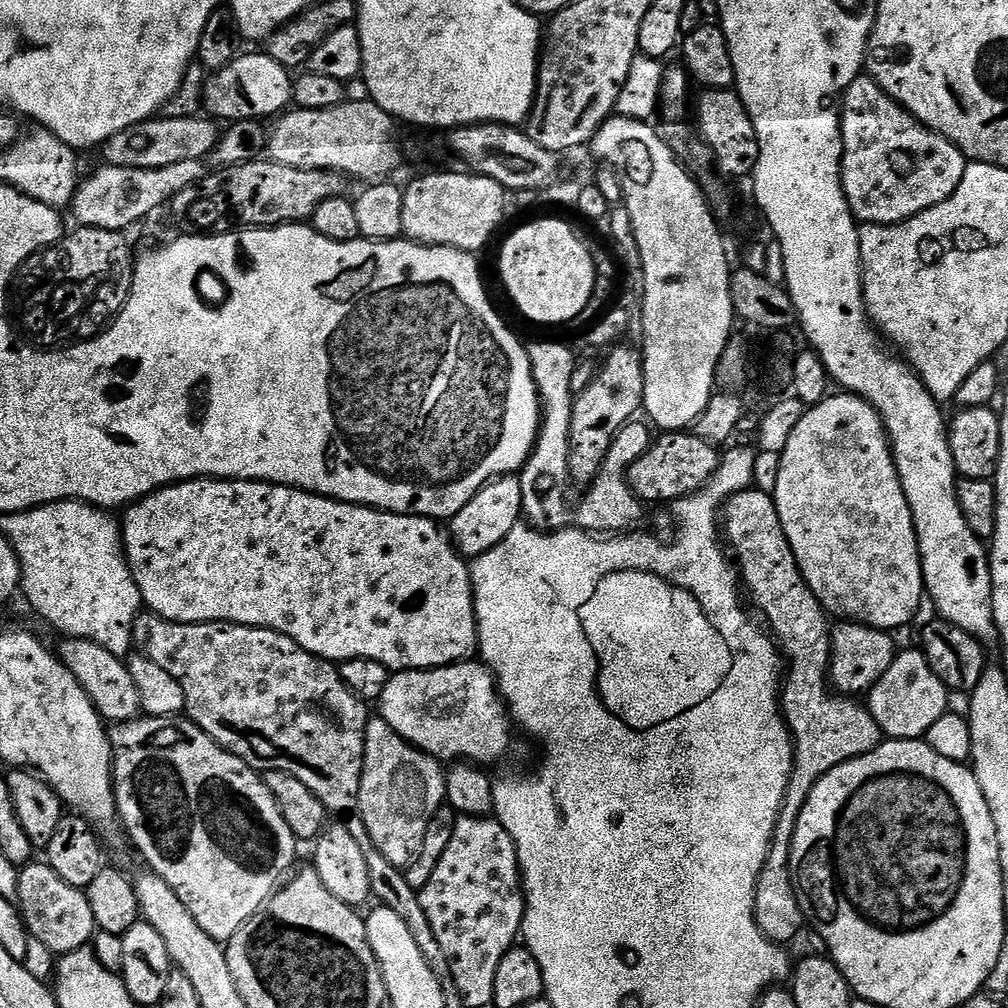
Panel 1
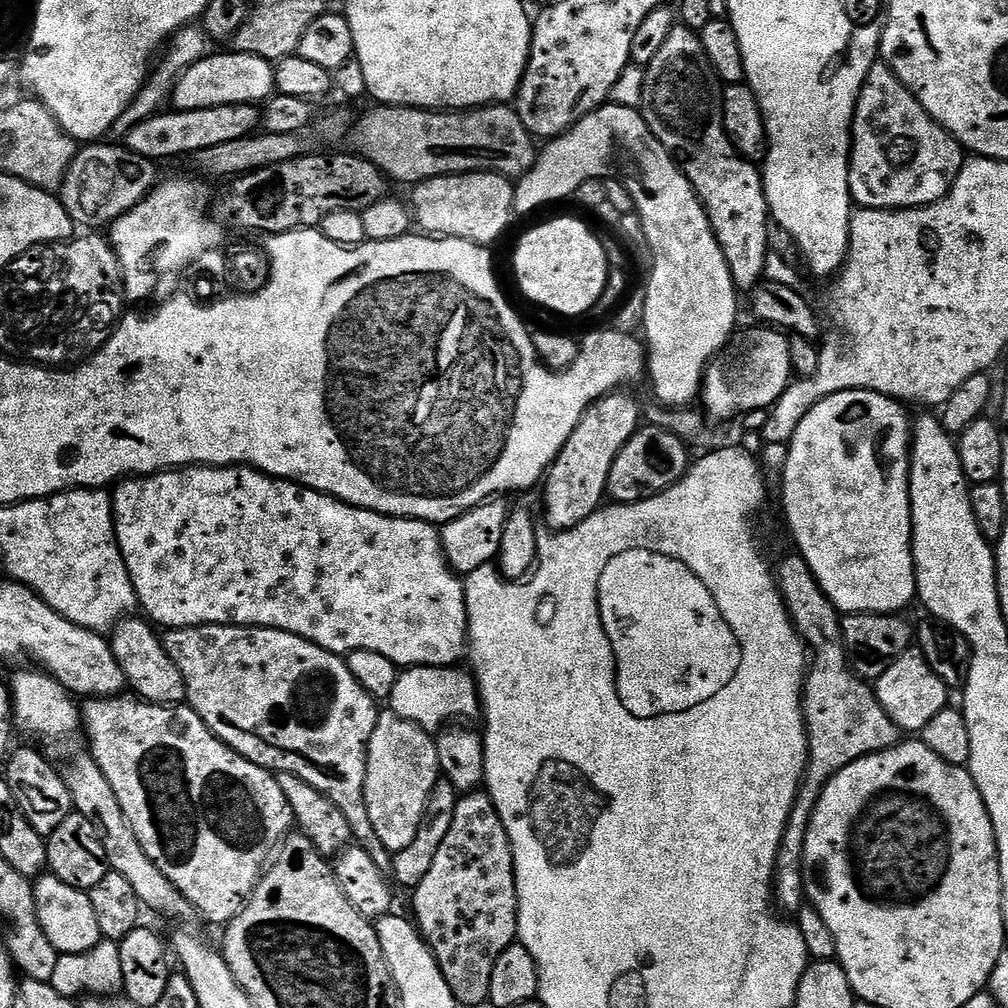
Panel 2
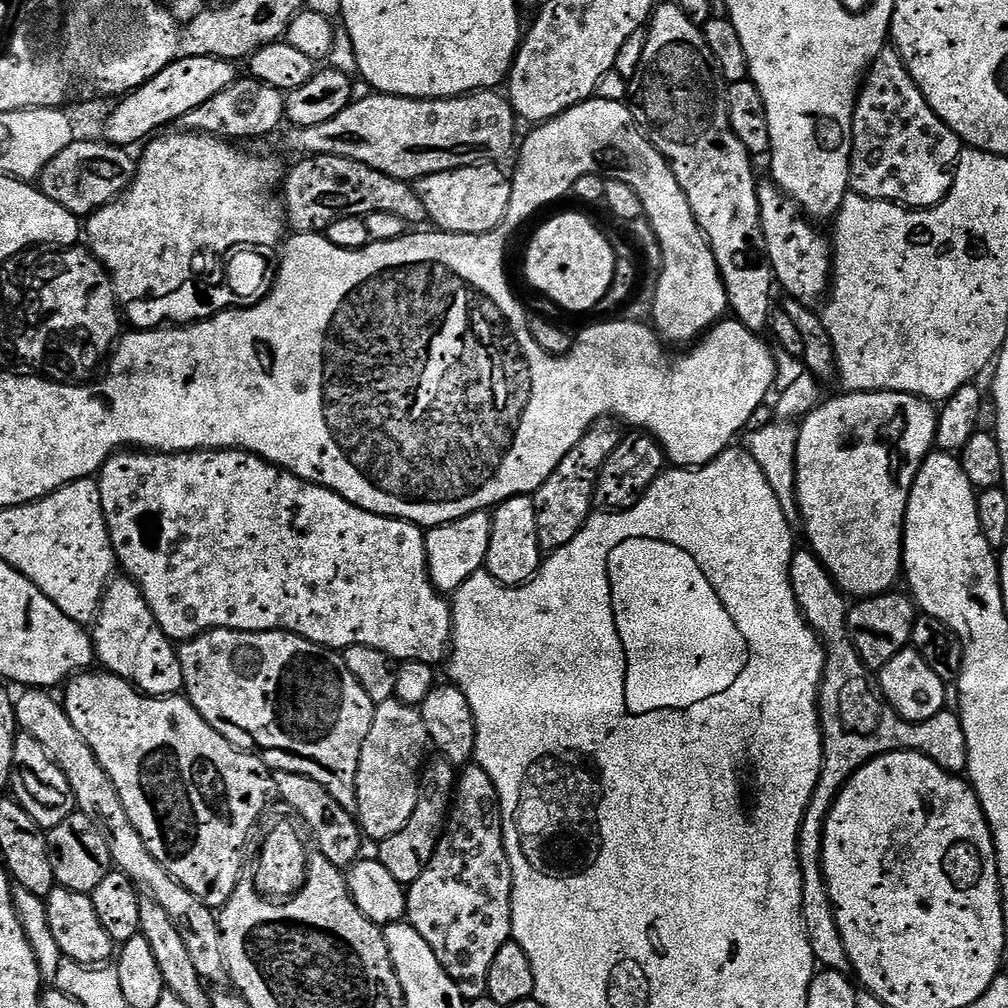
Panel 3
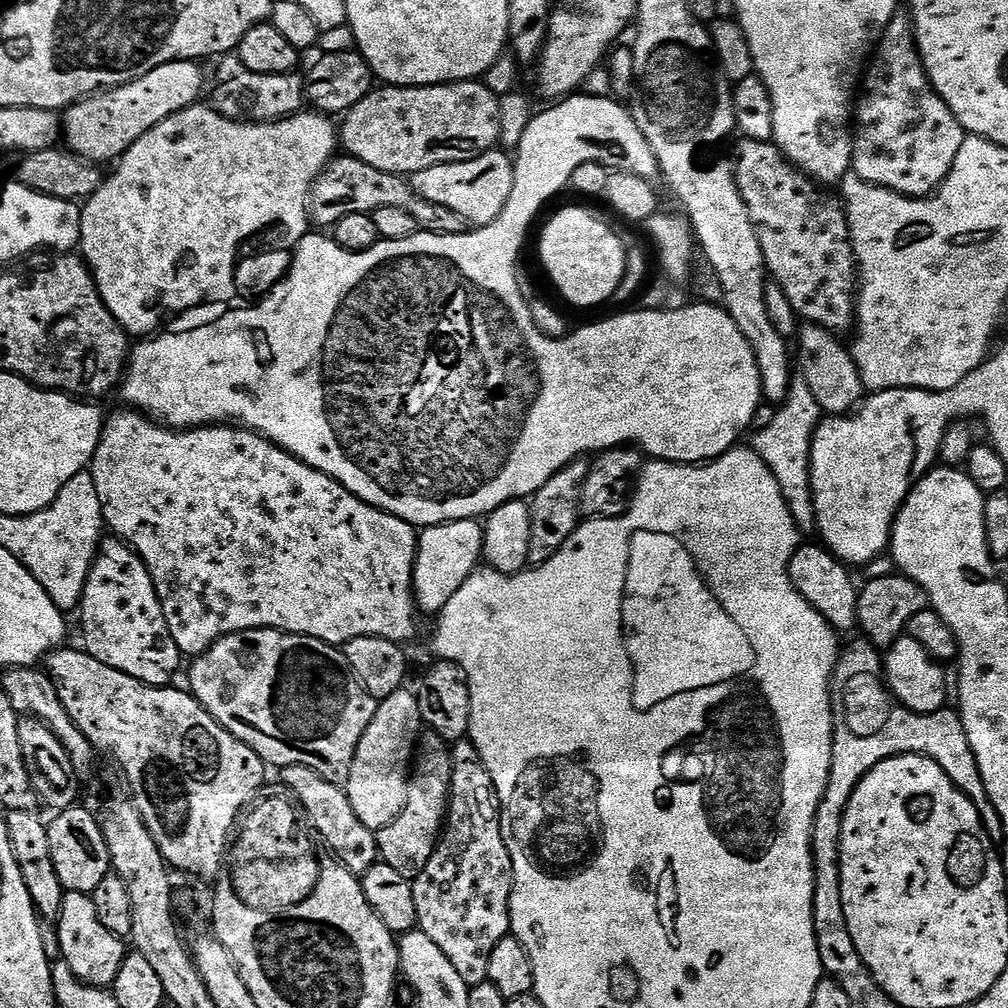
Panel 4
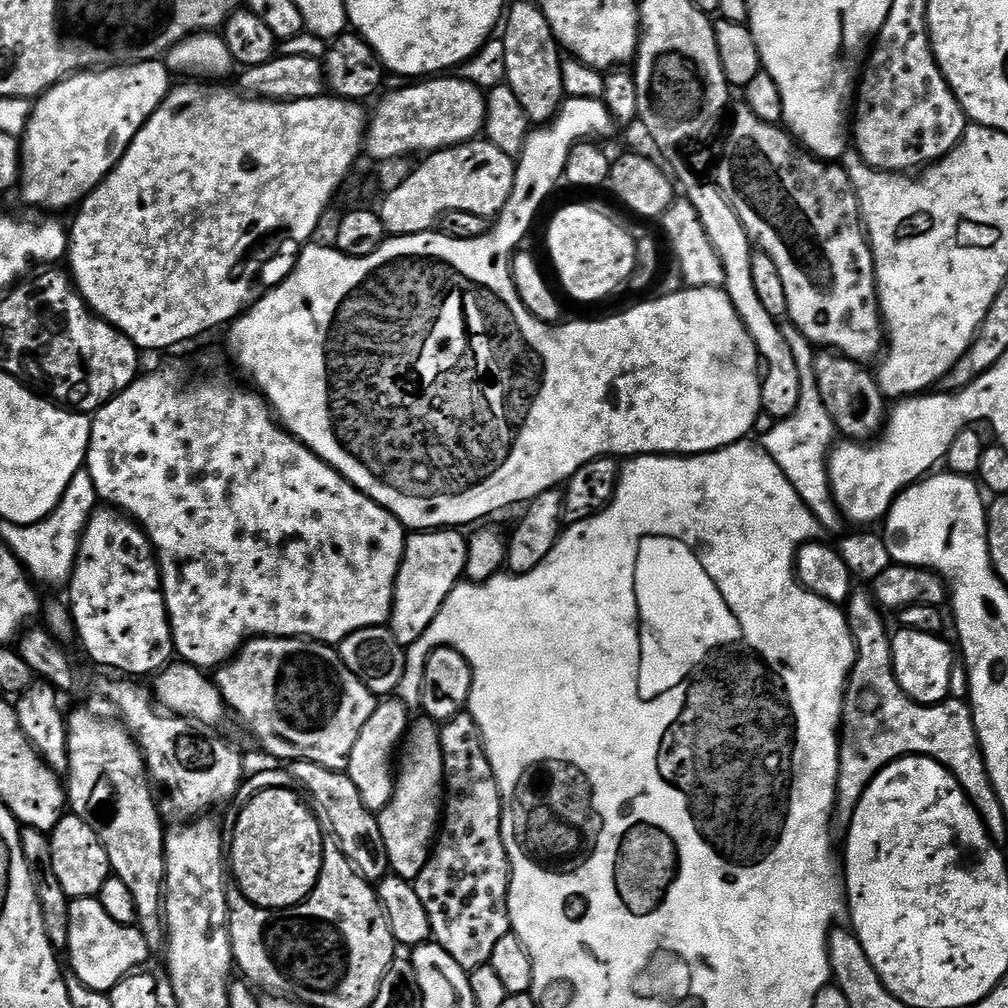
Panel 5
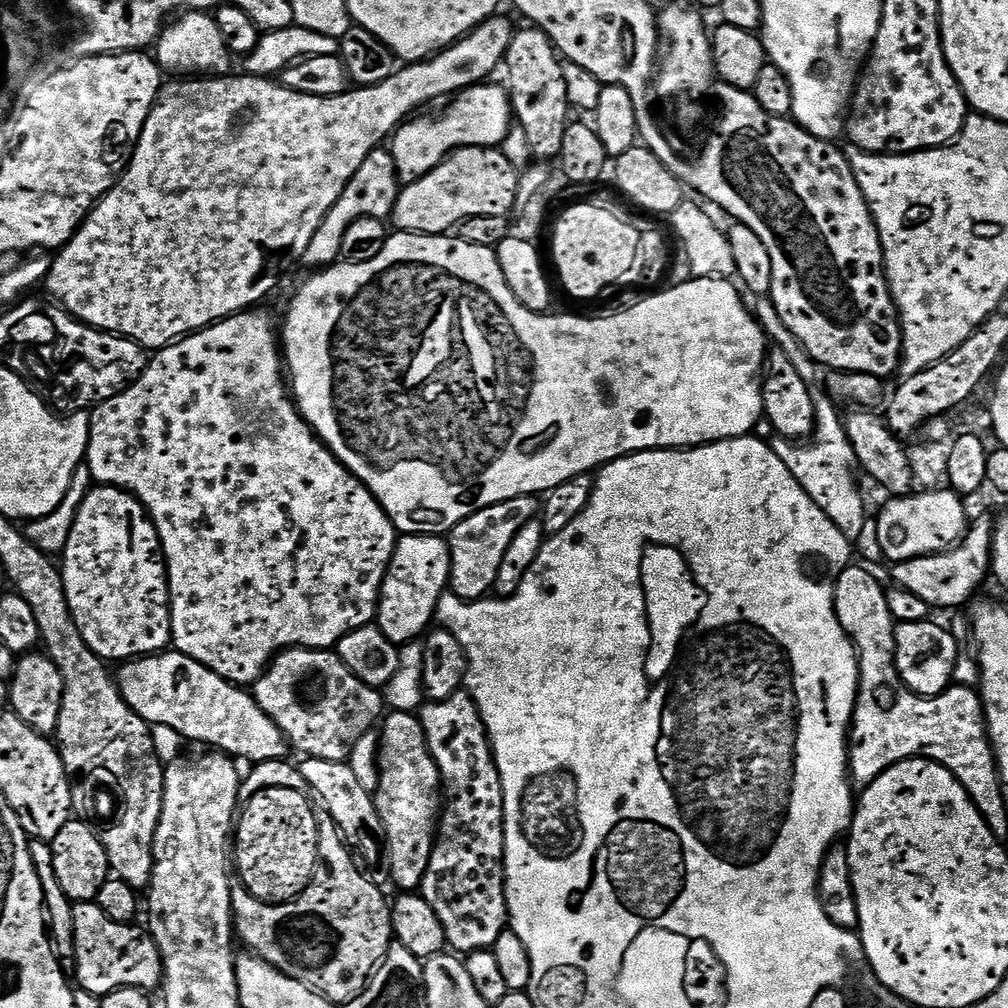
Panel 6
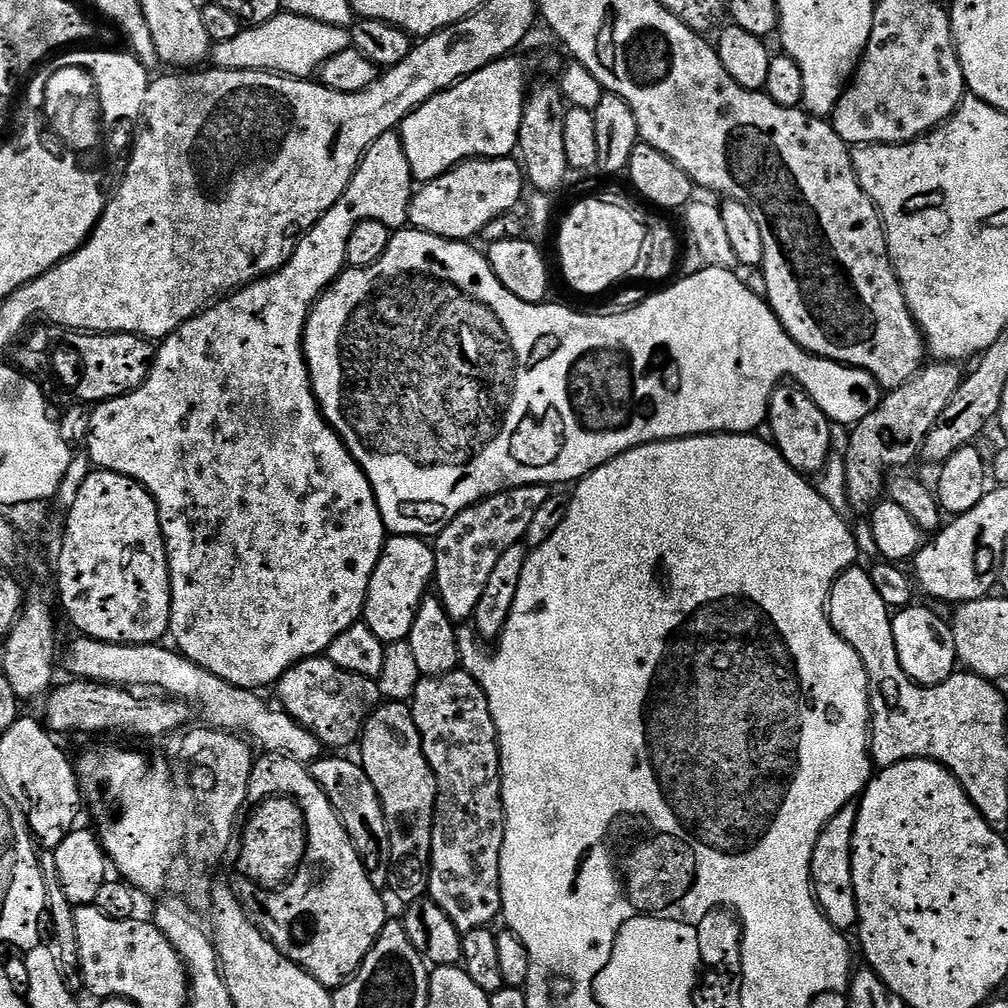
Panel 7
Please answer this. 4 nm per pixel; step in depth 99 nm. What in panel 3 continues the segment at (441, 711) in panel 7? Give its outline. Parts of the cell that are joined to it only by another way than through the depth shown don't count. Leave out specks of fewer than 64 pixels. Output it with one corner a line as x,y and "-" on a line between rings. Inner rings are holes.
469,763
459,773
450,819
434,858
406,891
407,923
426,938
426,946
434,950
465,1001
487,996
490,965
498,950
512,940
512,867
504,845
498,790
479,764

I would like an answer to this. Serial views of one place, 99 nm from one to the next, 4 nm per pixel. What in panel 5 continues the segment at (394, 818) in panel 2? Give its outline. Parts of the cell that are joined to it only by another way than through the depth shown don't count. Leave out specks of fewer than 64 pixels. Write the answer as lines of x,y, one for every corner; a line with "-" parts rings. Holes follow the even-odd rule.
388,698
377,703
374,714
370,714
370,722
362,726
362,734
358,734
358,742
354,742
354,750
350,750
350,758
346,775
354,786
358,786
358,794
362,794
362,802
371,812
379,814
390,802
396,785
394,761
398,749
404,743
410,723
409,705
399,698

